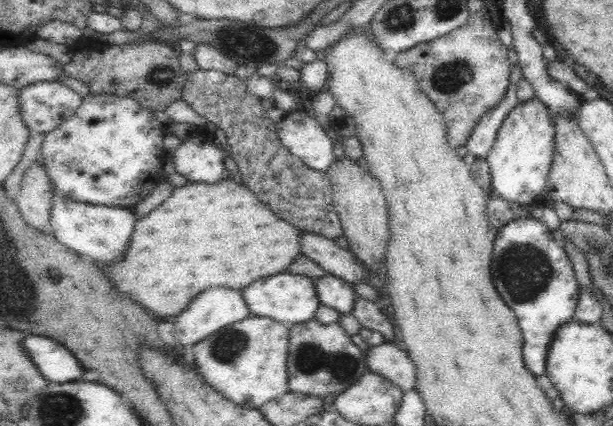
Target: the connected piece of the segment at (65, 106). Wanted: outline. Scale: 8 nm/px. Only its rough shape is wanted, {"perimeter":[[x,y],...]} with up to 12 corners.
{"perimeter":[[55,81],[19,88],[29,133],[53,131],[82,97]]}

